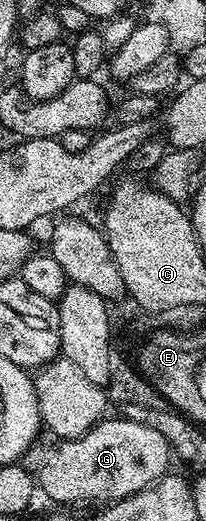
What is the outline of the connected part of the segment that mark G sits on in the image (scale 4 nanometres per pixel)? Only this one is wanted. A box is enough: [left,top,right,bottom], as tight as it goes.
[38,417,170,505]

